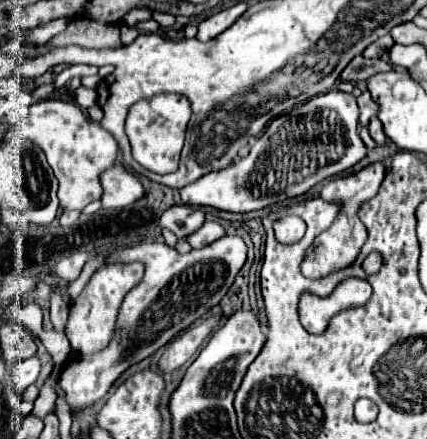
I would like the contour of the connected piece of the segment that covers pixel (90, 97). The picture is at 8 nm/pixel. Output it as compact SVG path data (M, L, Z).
M82 85L73 91L73 97L78 105L85 107L85 109L97 104L96 90L88 89Z

